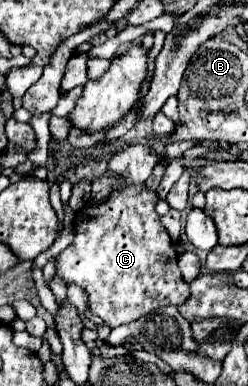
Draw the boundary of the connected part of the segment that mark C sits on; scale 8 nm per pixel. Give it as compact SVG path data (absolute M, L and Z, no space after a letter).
M116 178L114 190L104 202L88 204L76 214L74 220L74 242L56 256L56 276L66 284L76 284L88 294L88 310L100 316L110 328L130 324L150 312L174 304L180 306L186 302L190 288L184 282L178 268L178 252L172 246L168 232L164 230L158 214L156 202L160 200L156 190L150 190L146 184L124 186L124 178Z

